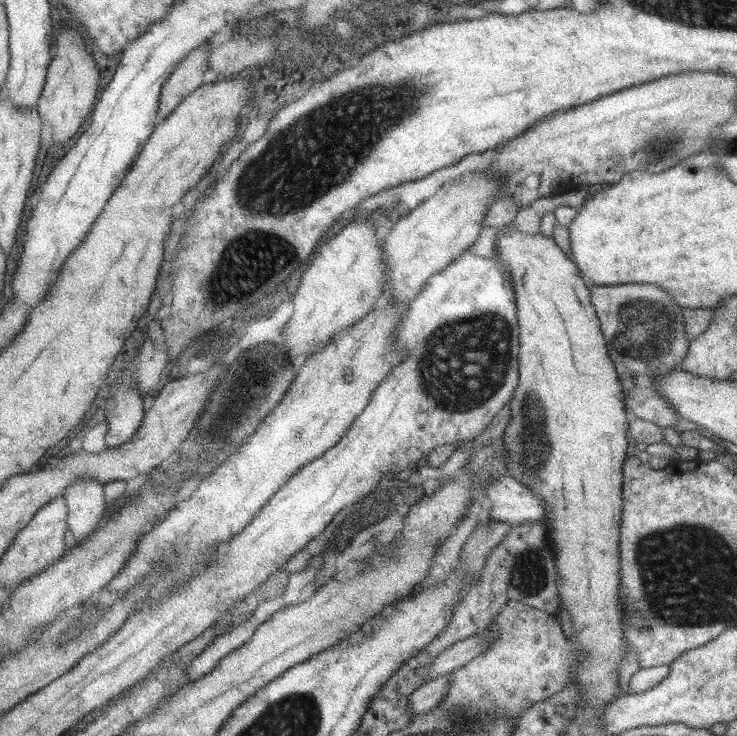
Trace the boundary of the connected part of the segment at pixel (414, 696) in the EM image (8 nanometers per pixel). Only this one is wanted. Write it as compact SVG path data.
M442 674L412 690L407 699L409 713L415 716L432 712L443 698L447 687L448 674Z

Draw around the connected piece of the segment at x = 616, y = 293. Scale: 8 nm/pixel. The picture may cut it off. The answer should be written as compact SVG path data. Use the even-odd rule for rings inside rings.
M652 284L592 285L590 303L599 319L607 354L613 361L621 362L633 376L665 376L673 367L679 366L689 344L690 331L685 328L685 322L681 322L680 306L662 288Z

